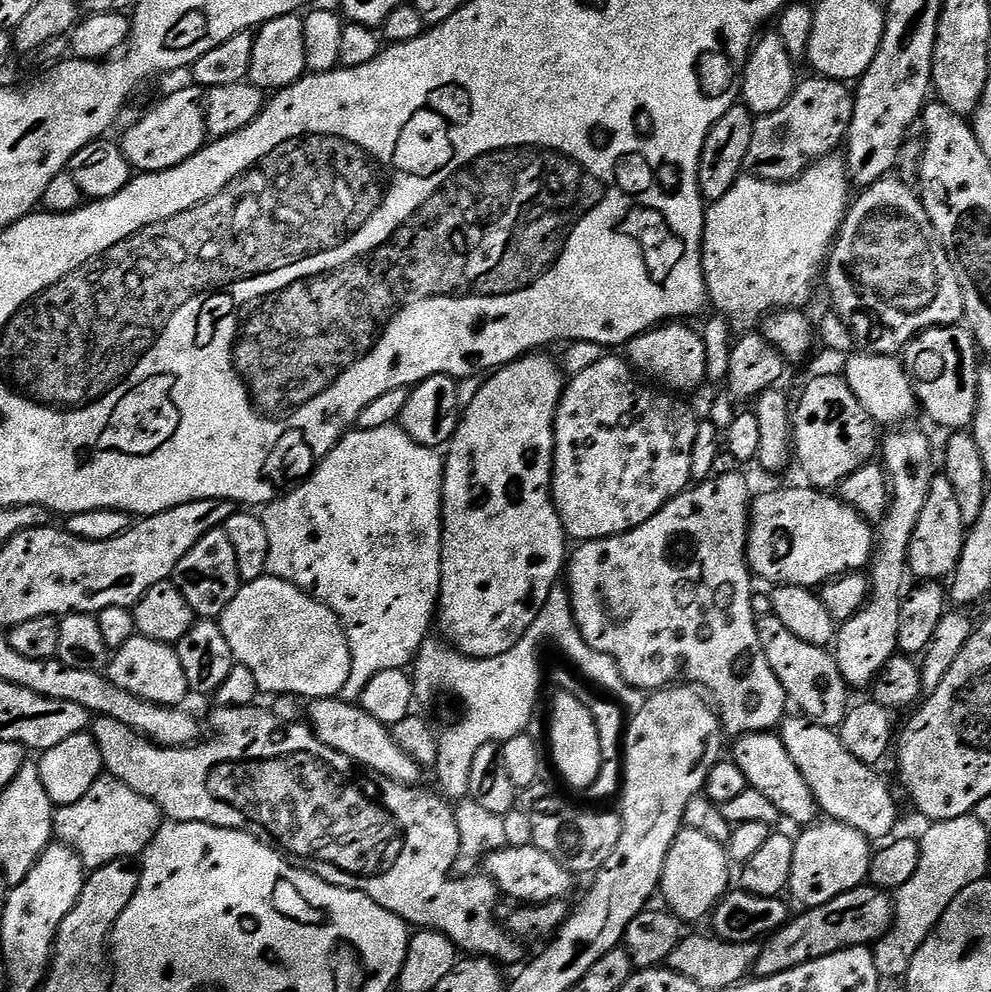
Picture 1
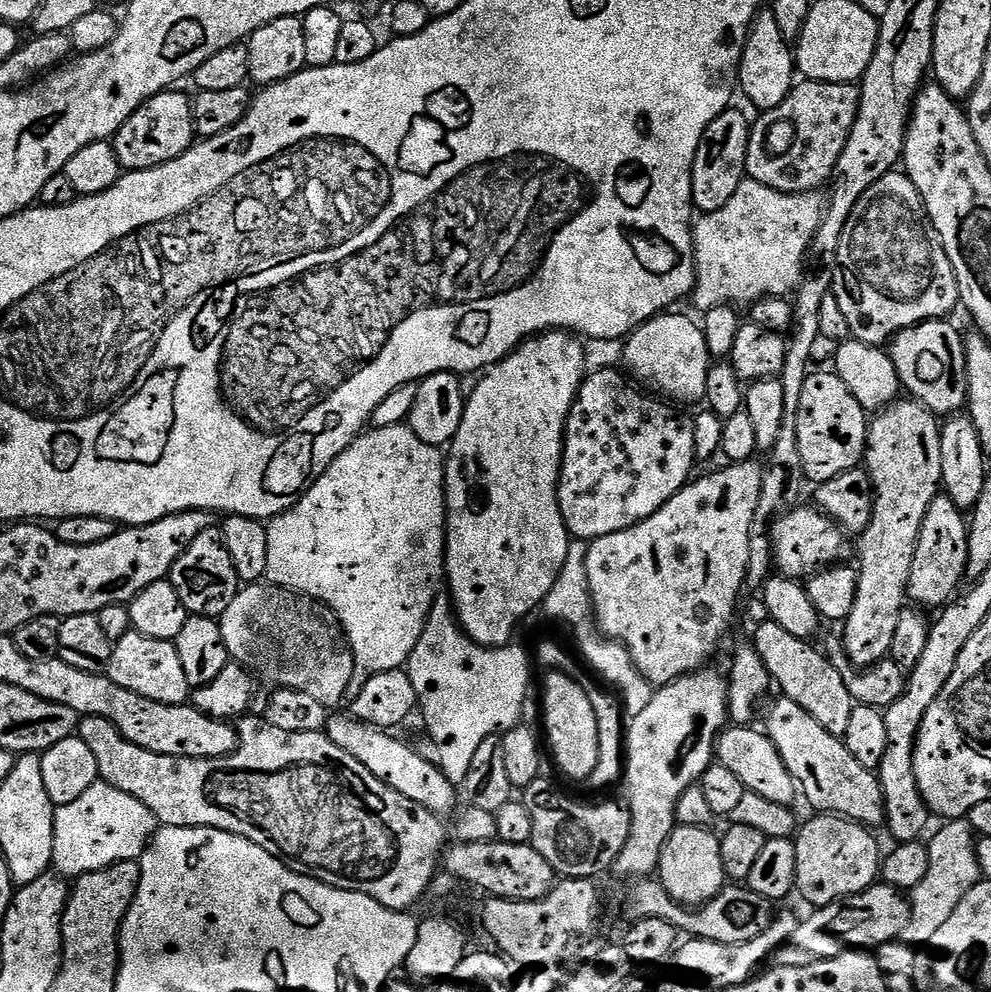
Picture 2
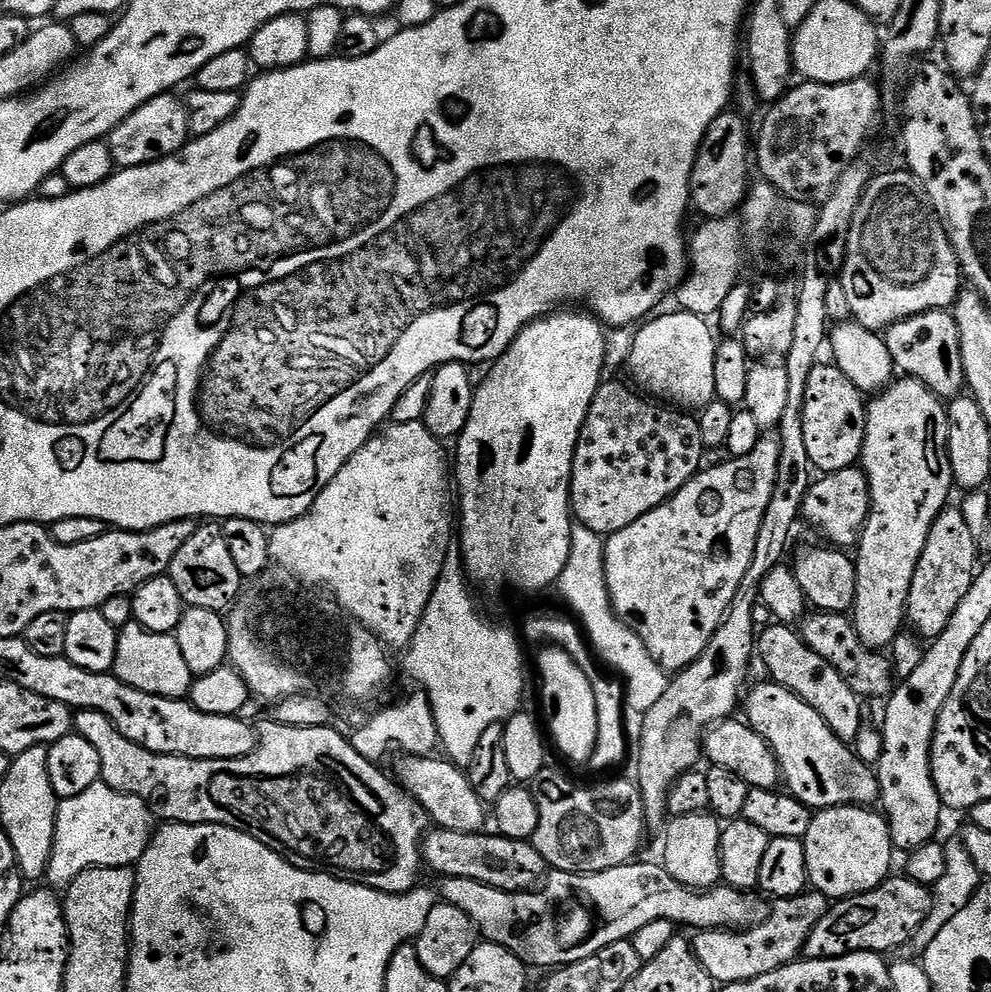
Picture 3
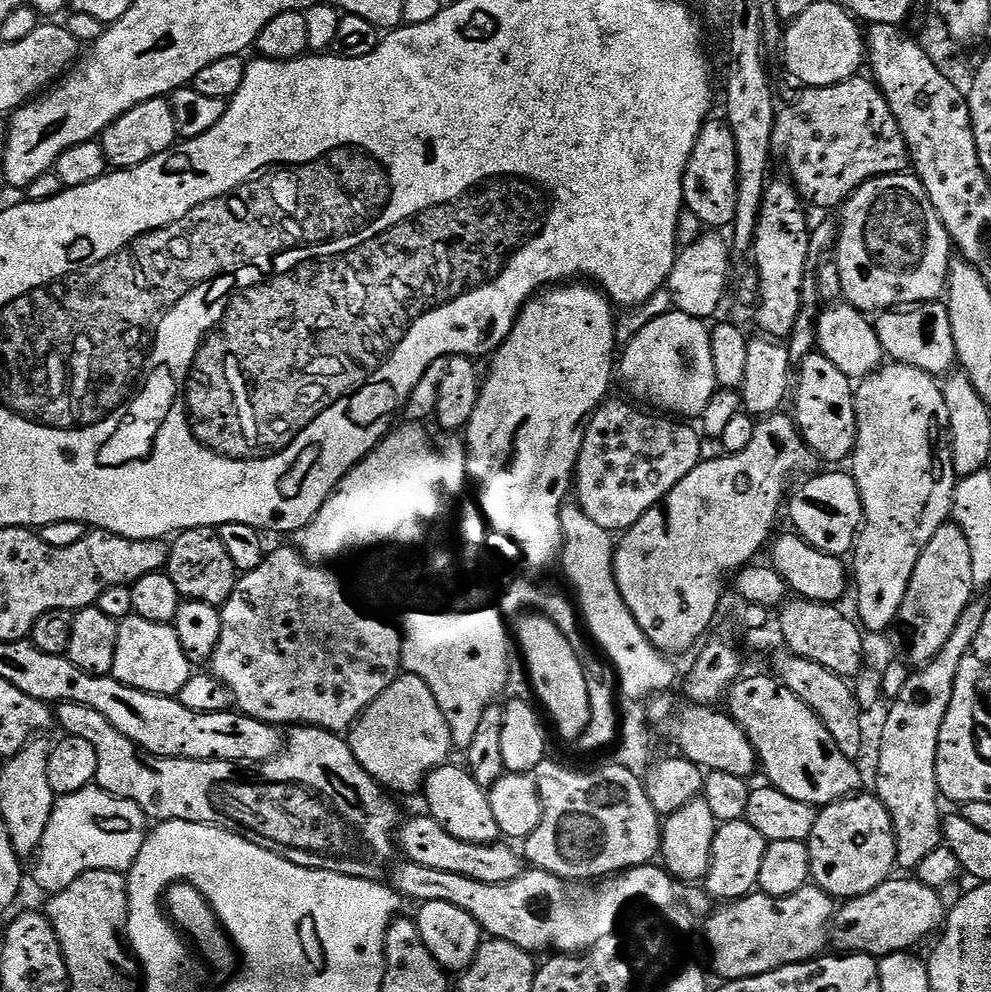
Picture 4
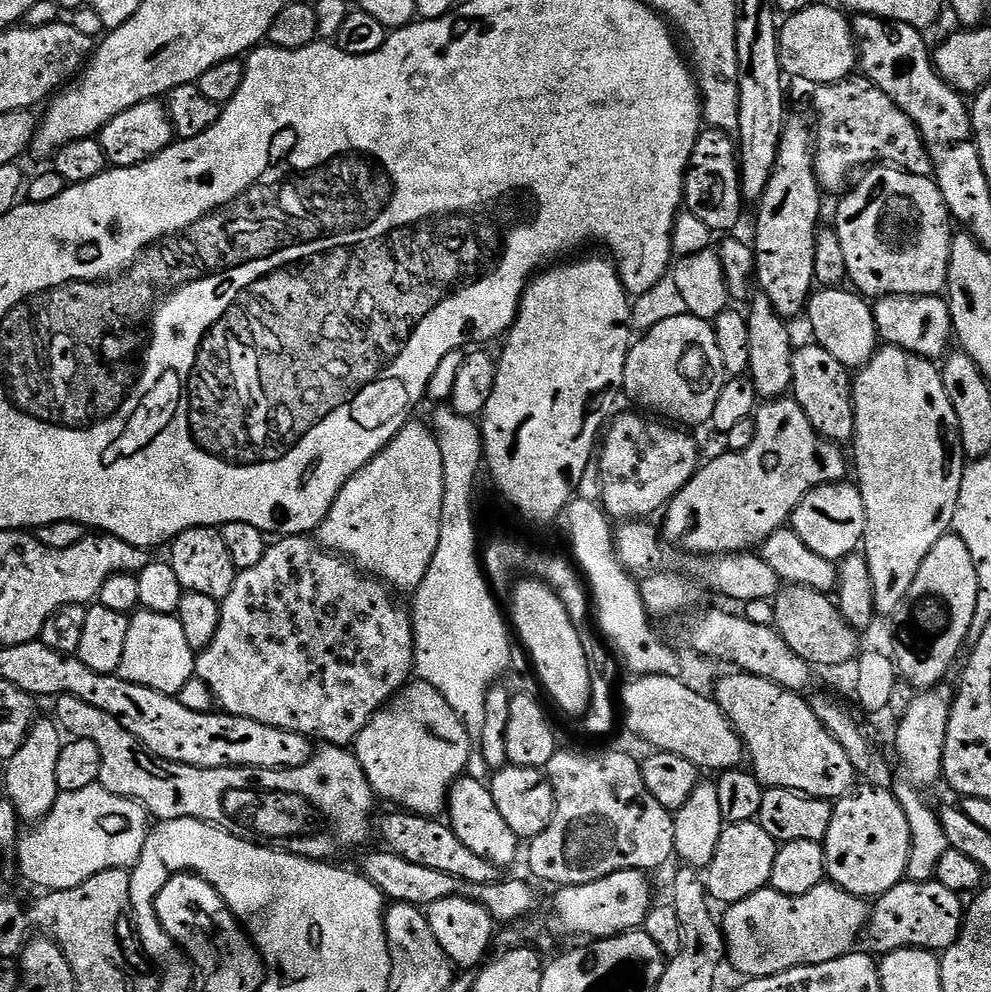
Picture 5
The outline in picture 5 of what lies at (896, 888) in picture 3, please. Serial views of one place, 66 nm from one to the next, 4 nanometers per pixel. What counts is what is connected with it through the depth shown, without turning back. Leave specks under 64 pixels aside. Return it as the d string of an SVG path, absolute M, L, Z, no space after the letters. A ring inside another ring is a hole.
M907 878L901 880L898 886L882 893L871 905L866 929L867 951L872 954L883 954L899 948L927 948L929 952L943 954L950 946L954 946L954 942L960 937L960 927L964 924L966 911L965 901L960 900L963 900L961 893L942 886L937 879L930 880L927 884Z

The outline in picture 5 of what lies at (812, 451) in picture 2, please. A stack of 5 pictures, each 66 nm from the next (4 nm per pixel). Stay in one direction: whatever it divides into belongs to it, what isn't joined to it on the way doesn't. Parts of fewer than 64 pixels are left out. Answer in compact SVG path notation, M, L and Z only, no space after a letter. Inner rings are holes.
M809 342L805 348L797 347L793 351L791 391L820 436L837 442L851 441L855 437L856 419L852 405L852 385L849 369L819 344Z

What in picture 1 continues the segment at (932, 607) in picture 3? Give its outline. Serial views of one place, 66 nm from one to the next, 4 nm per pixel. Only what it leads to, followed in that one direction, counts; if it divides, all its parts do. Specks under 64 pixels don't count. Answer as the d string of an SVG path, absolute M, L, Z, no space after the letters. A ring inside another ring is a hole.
M943 474L933 475L926 506L922 506L922 514L918 514L918 522L914 526L914 534L908 547L908 566L911 575L916 575L916 580L920 582L940 582L951 577L962 558L965 535L966 525L962 518L962 510L958 510L950 478Z

